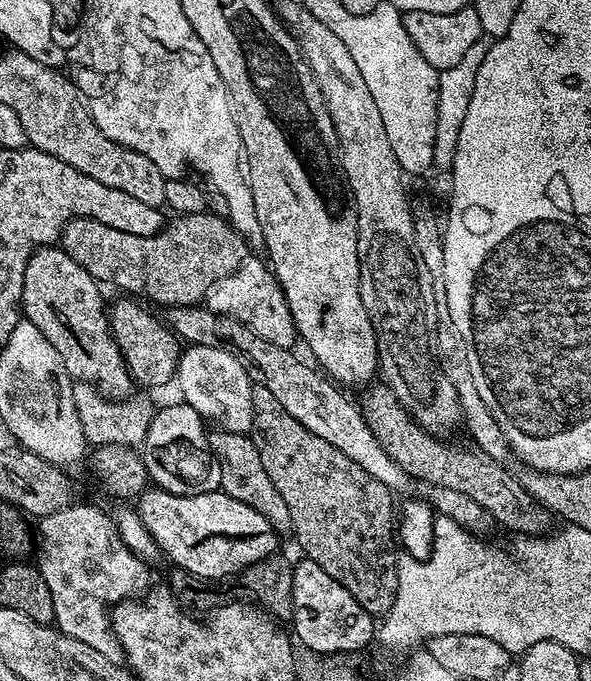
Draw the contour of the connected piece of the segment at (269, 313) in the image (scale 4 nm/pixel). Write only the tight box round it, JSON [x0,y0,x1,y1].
[206,255,298,348]

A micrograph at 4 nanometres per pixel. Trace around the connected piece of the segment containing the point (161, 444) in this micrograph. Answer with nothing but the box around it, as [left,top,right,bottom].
[142,402,222,496]

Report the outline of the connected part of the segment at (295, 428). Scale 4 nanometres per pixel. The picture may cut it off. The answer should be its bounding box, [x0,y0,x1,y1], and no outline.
[251,386,398,618]

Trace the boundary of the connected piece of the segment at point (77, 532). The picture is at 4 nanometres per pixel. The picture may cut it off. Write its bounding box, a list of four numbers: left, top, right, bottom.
[38,502,149,664]

